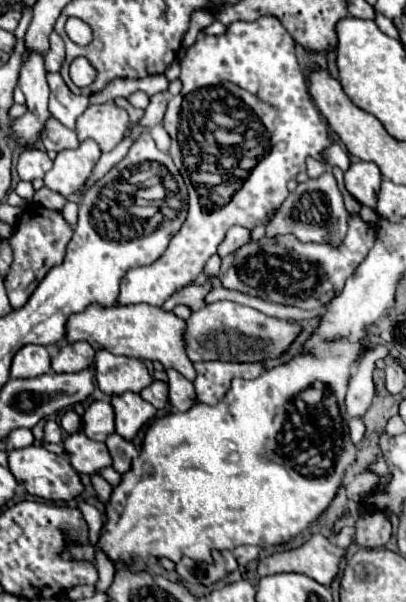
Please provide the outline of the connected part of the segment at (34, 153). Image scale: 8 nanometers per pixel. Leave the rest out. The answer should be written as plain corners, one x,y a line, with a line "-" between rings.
24,149
20,159
18,159
18,175
22,181
34,181
38,177
44,177
52,167
50,157
46,155
46,151
38,151
38,149

